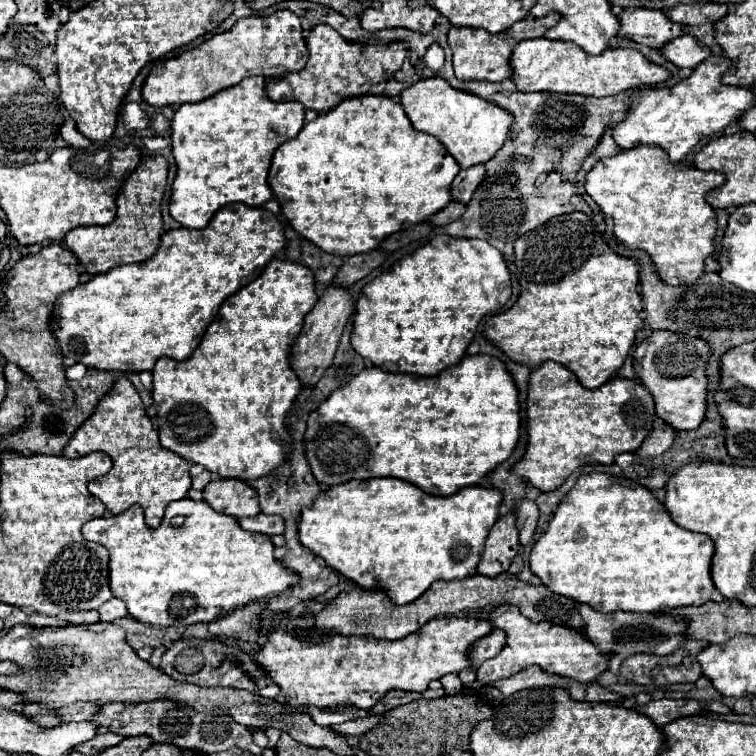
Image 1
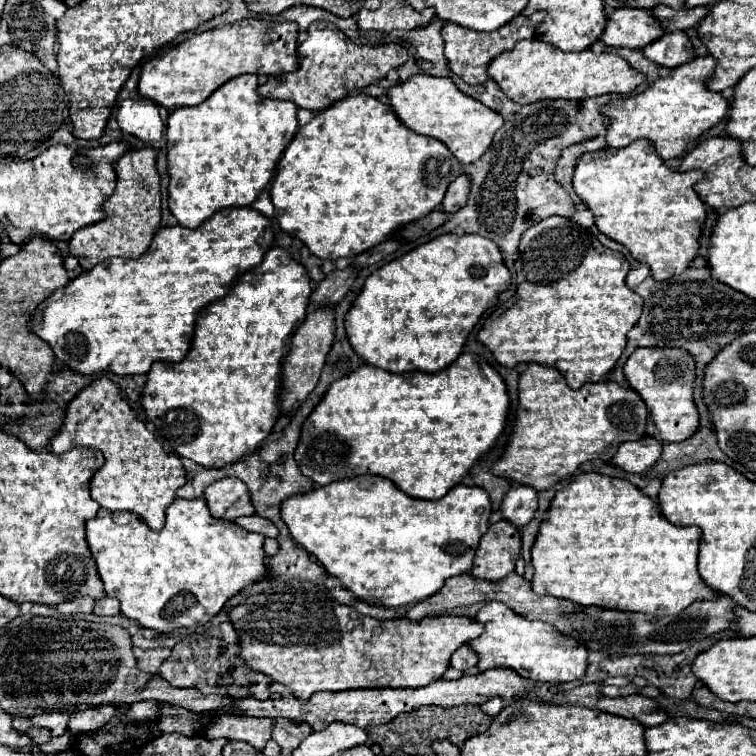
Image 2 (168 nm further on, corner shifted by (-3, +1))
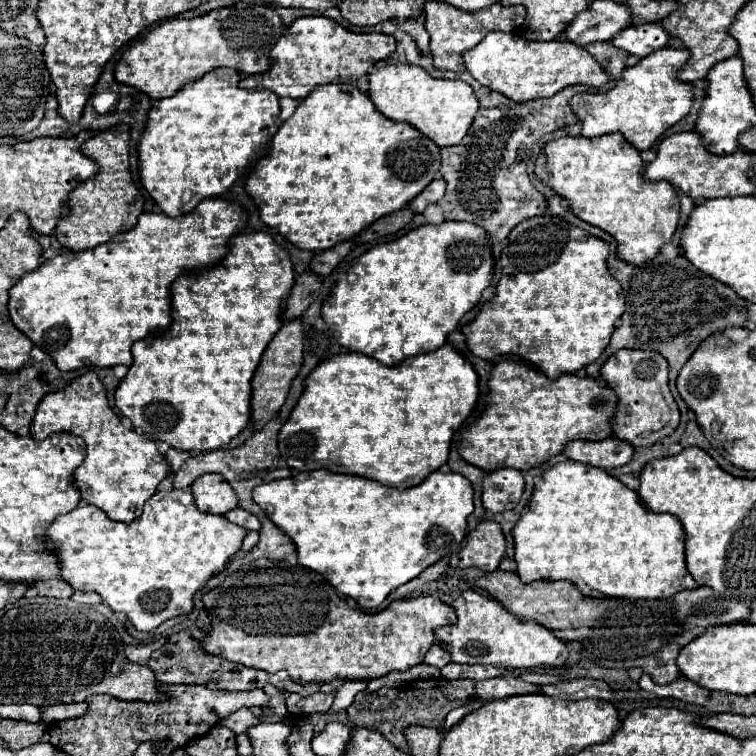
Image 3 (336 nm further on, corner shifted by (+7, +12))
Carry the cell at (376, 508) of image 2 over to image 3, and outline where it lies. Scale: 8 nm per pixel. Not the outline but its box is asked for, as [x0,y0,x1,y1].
[253,470,473,610]

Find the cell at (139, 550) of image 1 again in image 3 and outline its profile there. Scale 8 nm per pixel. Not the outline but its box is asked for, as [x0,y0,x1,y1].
[45,490,247,630]

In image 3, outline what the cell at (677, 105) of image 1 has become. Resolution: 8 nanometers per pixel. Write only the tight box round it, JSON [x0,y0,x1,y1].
[571,48,691,150]

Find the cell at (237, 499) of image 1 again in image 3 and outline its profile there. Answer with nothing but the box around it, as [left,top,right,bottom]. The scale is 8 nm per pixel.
[191,474,237,514]

